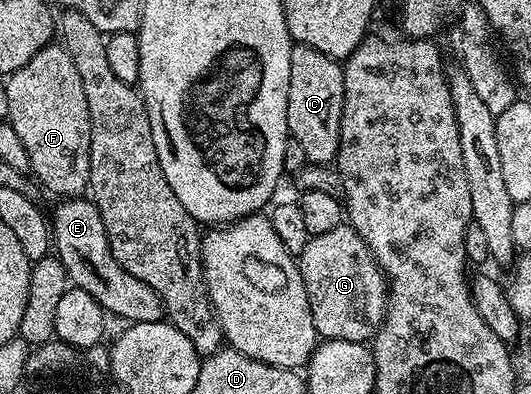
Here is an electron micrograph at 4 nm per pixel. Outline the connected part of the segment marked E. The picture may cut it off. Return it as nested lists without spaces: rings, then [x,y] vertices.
[[[85,196],[66,198],[58,203],[53,214],[51,212],[51,242],[55,247],[56,257],[60,258],[63,268],[69,273],[70,283],[83,288],[83,292],[91,292],[91,296],[95,296],[95,300],[99,300],[99,304],[105,309],[106,315],[126,318],[126,323],[148,324],[164,319],[165,306],[159,300],[155,288],[143,284],[143,280],[135,280],[135,276],[131,276],[131,272],[127,272],[119,264],[119,260],[115,260],[103,228],[103,216],[99,216],[97,205]]]

